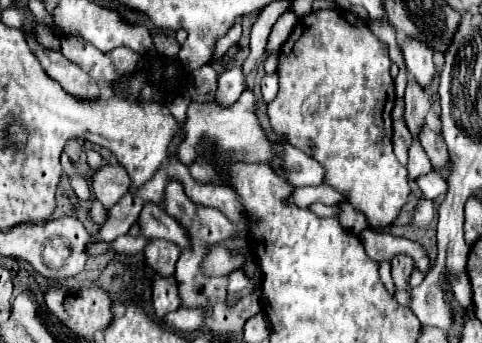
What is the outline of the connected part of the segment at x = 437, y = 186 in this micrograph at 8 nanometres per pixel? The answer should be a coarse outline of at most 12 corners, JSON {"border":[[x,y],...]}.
{"border":[[434,170],[418,176],[422,198],[446,194],[446,180]]}

